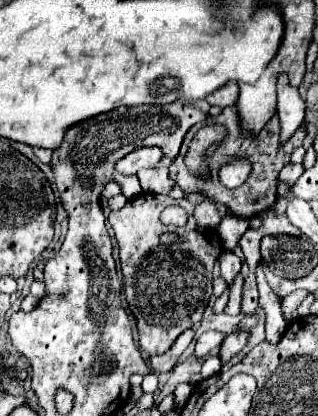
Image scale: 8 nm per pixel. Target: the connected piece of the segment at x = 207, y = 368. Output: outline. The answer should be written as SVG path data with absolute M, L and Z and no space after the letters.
M220 355L205 358L201 369L202 379L207 379L221 371L222 363Z

